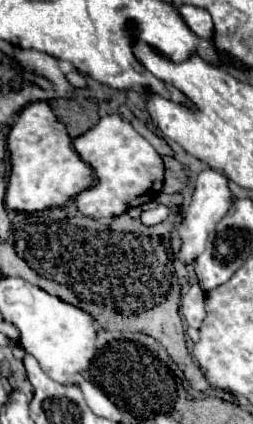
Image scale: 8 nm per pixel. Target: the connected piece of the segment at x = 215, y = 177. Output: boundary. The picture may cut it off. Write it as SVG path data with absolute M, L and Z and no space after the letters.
M203 170L197 180L195 180L195 192L193 192L193 200L189 204L189 212L187 218L181 222L179 226L179 236L183 240L183 248L181 248L181 260L183 262L191 262L195 260L207 244L207 236L215 230L215 226L219 224L219 220L227 214L227 210L233 206L233 192L229 190L229 180L223 172L219 170Z

